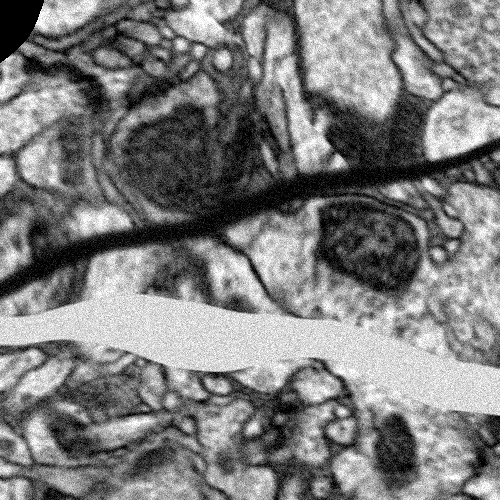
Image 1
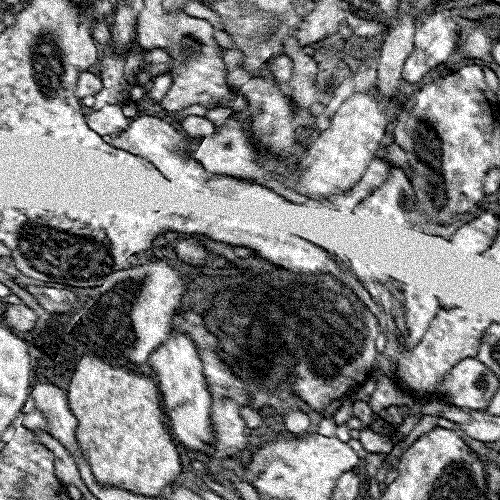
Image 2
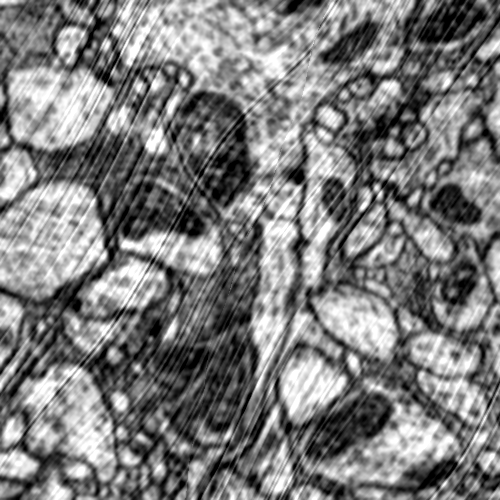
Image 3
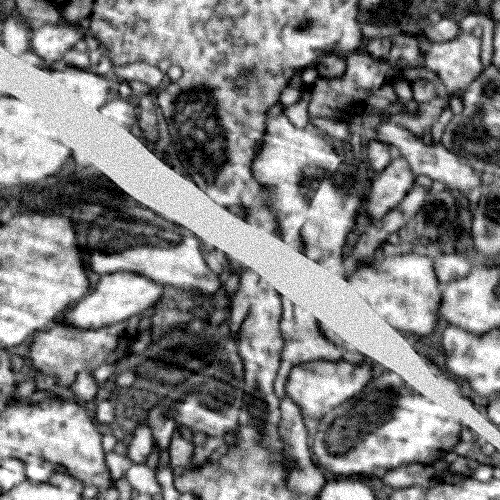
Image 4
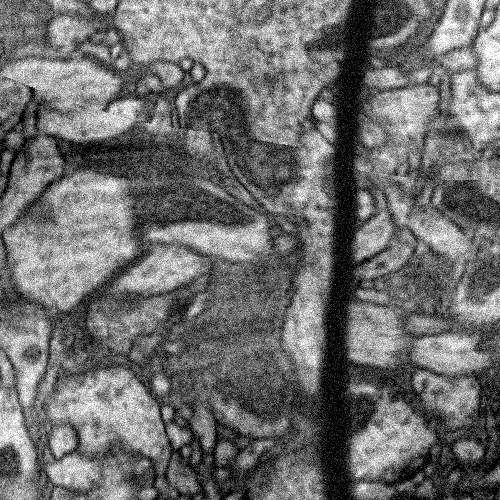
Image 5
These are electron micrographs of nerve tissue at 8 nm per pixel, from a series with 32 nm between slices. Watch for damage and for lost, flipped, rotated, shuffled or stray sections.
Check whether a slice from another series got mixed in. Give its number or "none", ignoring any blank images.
none

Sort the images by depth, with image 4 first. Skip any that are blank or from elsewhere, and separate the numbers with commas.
4, 5, 3, 1, 2

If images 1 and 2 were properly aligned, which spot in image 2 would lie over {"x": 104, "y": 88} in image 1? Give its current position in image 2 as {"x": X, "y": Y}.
{"x": 390, "y": 384}

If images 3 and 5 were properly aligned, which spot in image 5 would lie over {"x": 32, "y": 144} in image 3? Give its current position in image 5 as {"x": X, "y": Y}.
{"x": 60, "y": 135}

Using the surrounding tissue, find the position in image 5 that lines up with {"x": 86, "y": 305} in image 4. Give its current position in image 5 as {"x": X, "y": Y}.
{"x": 139, "y": 271}

